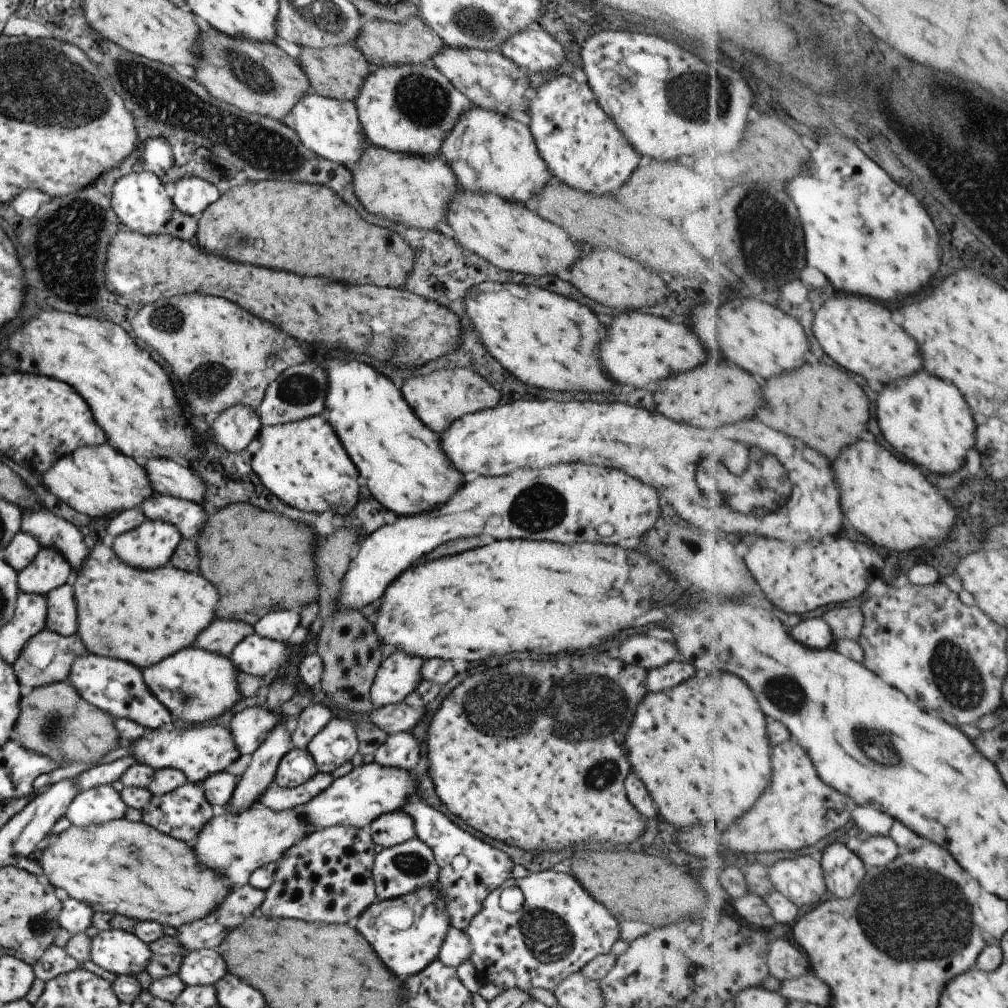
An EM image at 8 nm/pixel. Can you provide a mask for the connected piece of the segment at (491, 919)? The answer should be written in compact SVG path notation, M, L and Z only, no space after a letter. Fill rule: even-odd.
M553 869L529 873L522 879L506 880L492 890L483 900L481 908L472 916L464 928L472 950L469 960L476 970L481 985L493 985L505 989L544 988L553 992L570 974L579 973L580 968L597 955L609 953L613 942L619 937L619 923L599 902L593 902L590 894L580 886L571 873L555 872ZM508 886L517 886L523 895L523 904L514 912L507 912L499 905L499 893Z

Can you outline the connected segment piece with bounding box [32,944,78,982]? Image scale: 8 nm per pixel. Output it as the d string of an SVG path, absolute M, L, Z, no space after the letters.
M49 945L36 963L32 964L34 978L47 982L60 974L75 970L78 962L73 960L66 950L56 945Z

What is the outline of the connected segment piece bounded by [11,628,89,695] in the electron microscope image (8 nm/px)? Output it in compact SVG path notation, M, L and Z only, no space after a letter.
M45 628L32 636L21 649L19 658L11 665L17 679L20 694L27 695L34 688L51 683L66 682L73 659L85 656L87 649L77 634L63 636Z

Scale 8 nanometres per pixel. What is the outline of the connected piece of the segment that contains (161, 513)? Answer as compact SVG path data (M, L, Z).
M153 494L141 504L143 514L152 521L165 521L176 526L183 539L194 539L205 526L208 518L199 503Z

